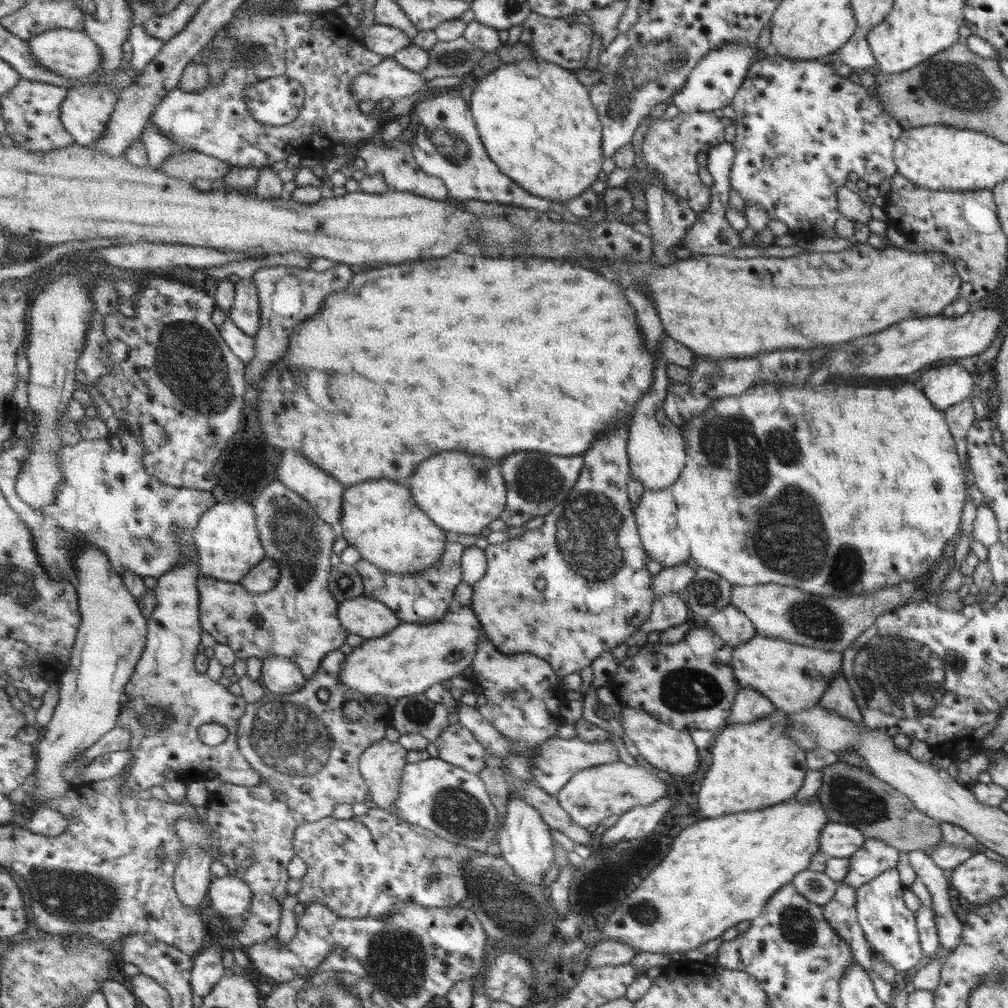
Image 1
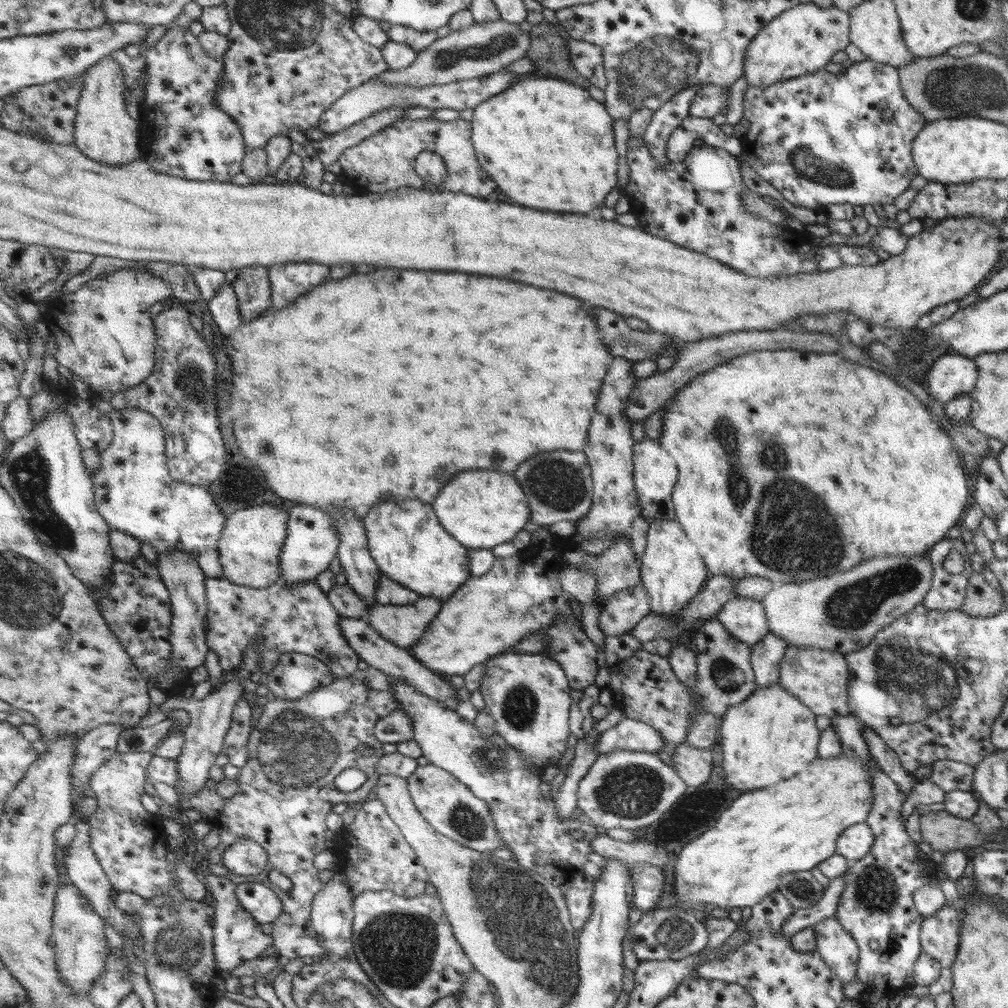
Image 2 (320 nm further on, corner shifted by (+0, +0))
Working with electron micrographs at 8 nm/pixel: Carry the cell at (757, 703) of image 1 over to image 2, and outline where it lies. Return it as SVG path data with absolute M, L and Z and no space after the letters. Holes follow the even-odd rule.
M767 633L750 649L750 665L753 668L756 688L778 680L779 663L786 649L786 642L773 633Z

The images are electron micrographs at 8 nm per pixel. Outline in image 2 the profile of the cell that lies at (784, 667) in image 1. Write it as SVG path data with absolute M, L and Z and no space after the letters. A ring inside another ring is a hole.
M786 645L781 663L779 663L778 681L800 703L803 703L814 716L845 716L847 707L847 667L843 655L811 647Z

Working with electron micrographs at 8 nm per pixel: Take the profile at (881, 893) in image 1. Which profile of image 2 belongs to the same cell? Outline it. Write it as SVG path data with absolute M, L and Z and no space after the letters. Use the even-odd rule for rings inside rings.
M853 714L845 716L834 716L830 719L830 726L833 727L838 736L841 750L846 755L861 761L870 772L871 790L874 792L870 811L867 813L864 823L873 833L873 842L869 852L861 860L847 861L845 874L845 890L841 892L841 900L837 902L834 917L838 924L851 936L858 946L858 959L856 960L856 975L854 980L861 982L865 989L857 997L857 1000L864 1001L873 997L892 997L894 993L910 984L913 963L920 953L920 925L922 916L913 908L911 894L915 889L929 883L936 875L936 864L928 861L927 857L911 841L904 827L904 820L901 819L901 804L906 796L899 790L899 787L876 766L870 758L867 745L862 735L862 724Z

